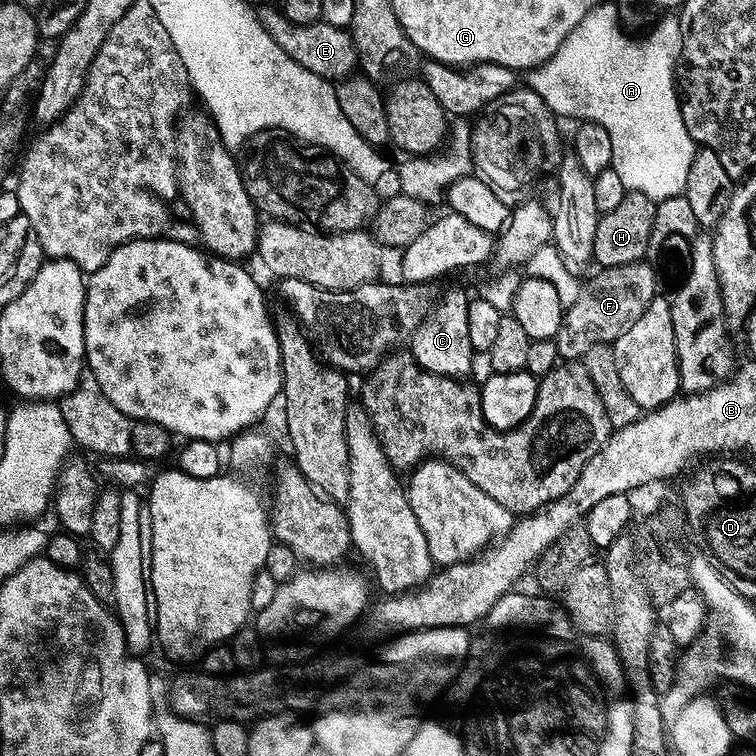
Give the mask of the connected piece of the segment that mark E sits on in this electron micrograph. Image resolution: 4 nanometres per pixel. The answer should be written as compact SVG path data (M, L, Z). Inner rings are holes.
M279 7L259 9L258 17L266 34L274 38L274 42L290 59L298 62L310 74L318 74L318 78L329 82L347 80L357 71L358 61L356 47L352 41L352 33L348 28L339 28L319 22L312 25L294 25L284 17Z

